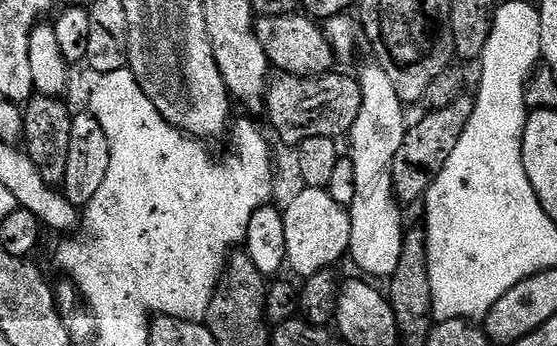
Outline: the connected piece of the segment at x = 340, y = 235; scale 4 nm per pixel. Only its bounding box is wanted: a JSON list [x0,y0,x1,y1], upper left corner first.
[283,188,352,279]

